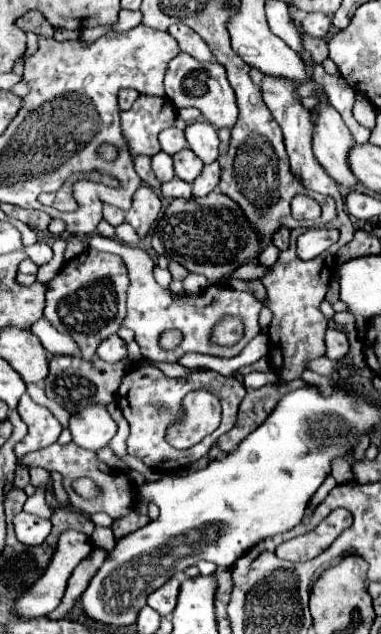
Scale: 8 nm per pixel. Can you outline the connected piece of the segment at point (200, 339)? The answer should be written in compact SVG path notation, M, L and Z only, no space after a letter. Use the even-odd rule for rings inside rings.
M99 234L85 236L81 242L83 242L85 248L111 252L111 254L117 254L117 256L123 258L123 262L127 266L127 272L129 272L127 316L123 320L123 326L127 326L135 332L135 342L139 344L141 354L145 358L149 358L153 362L177 362L181 356L185 356L189 352L231 358L231 356L237 356L249 344L249 340L253 340L261 332L261 328L259 328L259 310L263 308L263 304L251 292L241 292L241 290L235 290L235 288L223 286L223 284L211 284L209 288L205 288L199 294L179 294L179 296L175 296L173 292L169 292L167 288L163 288L155 282L155 278L153 278L153 260L149 258L149 254L145 250L133 248L133 246L127 246L127 244L119 244L119 240L103 238ZM225 314L235 314L235 316L243 318L245 336L233 348L209 346L209 332L211 332L213 324L219 318L223 318ZM169 328L177 328L177 330L183 332L183 342L173 352L165 352L165 350L159 348L159 334L163 330L169 330Z

